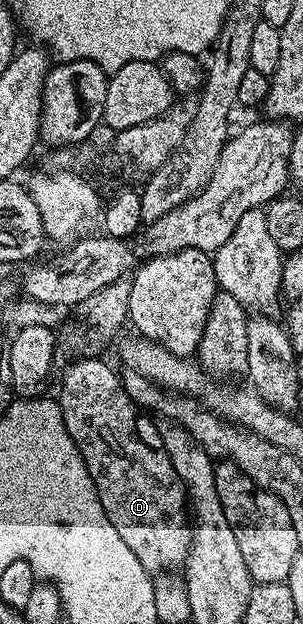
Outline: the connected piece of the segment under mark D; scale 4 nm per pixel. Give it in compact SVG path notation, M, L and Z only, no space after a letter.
M99 356L81 358L68 366L71 367L63 374L57 401L65 428L87 465L109 524L117 528L117 536L125 540L148 574L178 571L187 561L191 543L186 486L173 472L169 456L139 439L135 427L137 407L114 368Z

